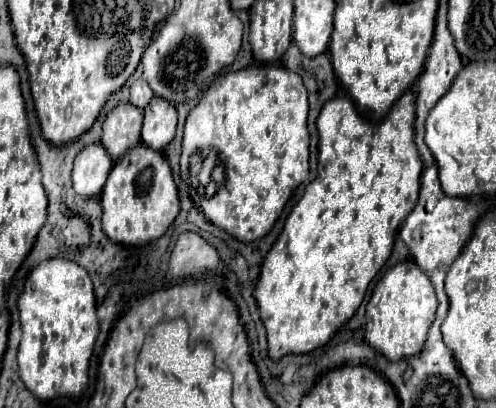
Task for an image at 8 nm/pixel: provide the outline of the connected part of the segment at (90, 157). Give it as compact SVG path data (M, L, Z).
M88 144L74 158L72 184L80 196L98 196L112 168L112 160L102 144Z

